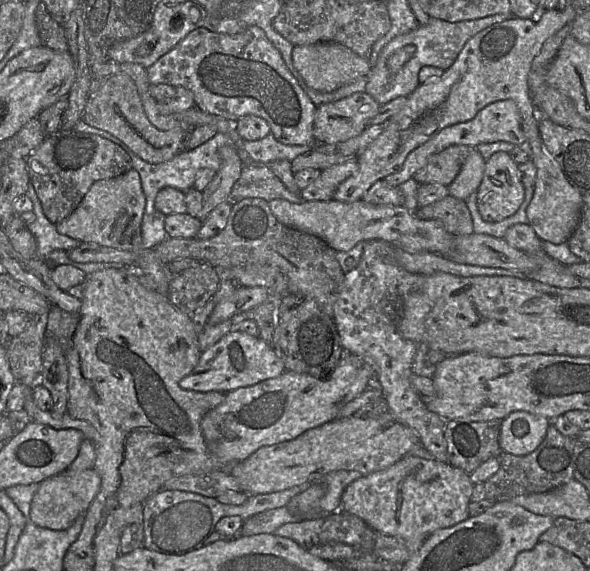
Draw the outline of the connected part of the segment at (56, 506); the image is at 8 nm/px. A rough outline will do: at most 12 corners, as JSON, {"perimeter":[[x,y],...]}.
{"perimeter":[[93,469],[39,483],[28,520],[65,530],[100,490]]}

